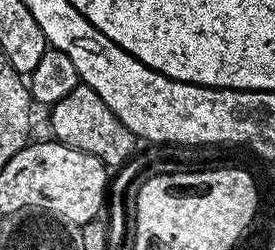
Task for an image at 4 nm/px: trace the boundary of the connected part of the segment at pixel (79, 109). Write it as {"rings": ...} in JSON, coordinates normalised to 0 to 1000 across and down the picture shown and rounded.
{"rings":[[[298,336],[265,352],[251,384],[207,400],[196,424],[182,428],[178,456],[185,456],[182,548],[196,564],[236,576],[251,592],[280,592],[313,616],[345,616],[353,640],[367,640],[393,672],[455,660],[495,612],[491,536],[469,528],[469,512],[455,512],[440,480],[425,480],[396,416],[382,416],[382,400],[367,400],[367,384],[353,384],[338,352]]]}

